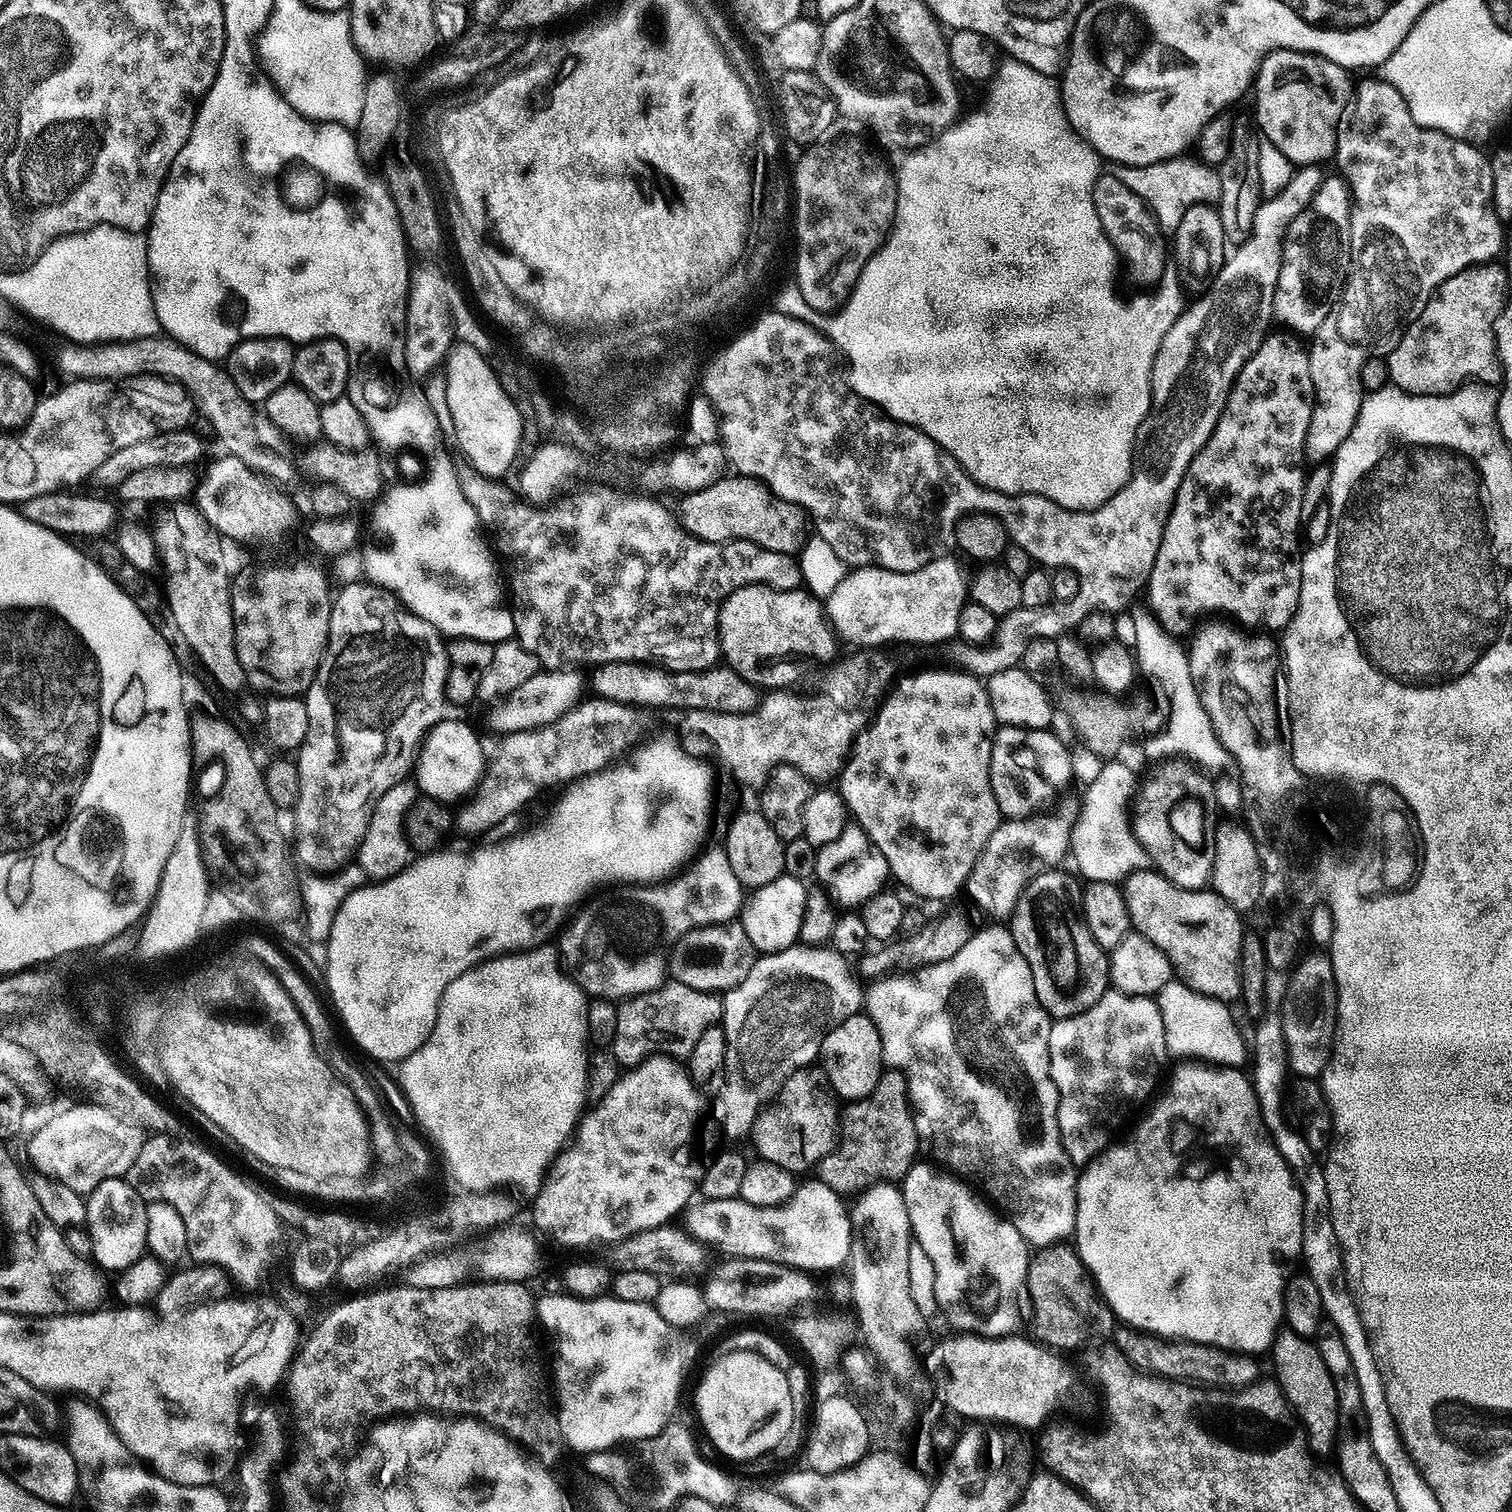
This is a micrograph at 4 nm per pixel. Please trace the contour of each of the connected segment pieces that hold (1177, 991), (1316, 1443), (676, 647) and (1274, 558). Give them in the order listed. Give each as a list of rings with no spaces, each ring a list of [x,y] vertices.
[[[1173,978],[1155,997],[1166,1030],[1166,1046],[1176,1058],[1191,1058],[1213,1066],[1240,1068],[1249,1059],[1250,1048],[1246,1036],[1240,1033],[1236,1020],[1227,1003],[1196,992],[1188,984]]]
[[[1281,1330],[1276,1333],[1276,1340],[1270,1349],[1270,1357],[1276,1371],[1275,1383],[1280,1385],[1284,1396],[1288,1399],[1288,1405],[1296,1413],[1296,1419],[1304,1430],[1309,1452],[1317,1458],[1331,1457],[1336,1450],[1340,1415],[1334,1378],[1330,1378],[1330,1370],[1326,1370],[1326,1362],[1322,1362],[1322,1354],[1309,1337]]]
[[[468,470],[460,476],[460,490],[463,492],[469,505],[476,509],[476,514],[481,525],[489,524],[500,537],[497,538],[494,548],[497,553],[504,555],[508,563],[508,584],[512,587],[512,600],[510,599],[510,611],[515,640],[530,654],[534,654],[541,669],[556,670],[561,666],[580,666],[576,664],[609,664],[610,662],[655,662],[670,672],[704,672],[708,668],[717,667],[721,659],[720,650],[720,606],[732,592],[750,587],[751,584],[764,585],[767,588],[777,588],[789,592],[791,588],[801,587],[800,562],[795,555],[786,552],[766,550],[754,542],[745,540],[729,540],[727,544],[718,542],[706,542],[691,536],[680,525],[675,515],[668,516],[667,512],[660,510],[654,502],[642,502],[642,500],[622,501],[621,504],[608,504],[608,508],[580,508],[580,512],[558,512],[554,506],[546,506],[542,509],[523,506],[512,516],[512,496],[504,488],[499,488],[499,483],[491,479],[477,476],[475,472]]]
[[[1269,331],[1268,335],[1264,337],[1264,341],[1258,346],[1258,350],[1254,350],[1250,362],[1246,362],[1246,366],[1242,366],[1228,395],[1228,404],[1224,407],[1224,413],[1218,418],[1216,429],[1212,432],[1212,437],[1206,442],[1206,446],[1202,446],[1202,450],[1198,450],[1198,454],[1190,462],[1190,466],[1178,486],[1178,494],[1172,503],[1172,509],[1162,534],[1162,542],[1158,546],[1158,558],[1154,558],[1154,570],[1150,570],[1146,589],[1148,611],[1156,617],[1156,621],[1171,636],[1184,638],[1186,635],[1185,637],[1187,637],[1197,627],[1196,619],[1206,615],[1207,612],[1225,612],[1226,615],[1233,616],[1234,619],[1241,620],[1242,623],[1249,624],[1252,628],[1261,624],[1264,628],[1278,628],[1278,630],[1286,629],[1296,613],[1302,586],[1302,574],[1296,547],[1299,546],[1300,540],[1302,544],[1300,515],[1302,514],[1302,494],[1308,481],[1303,460],[1304,458],[1306,460],[1306,434],[1310,430],[1310,418],[1317,402],[1314,394],[1314,382],[1310,378],[1310,358],[1306,344],[1300,341],[1303,339],[1295,331],[1276,331]]]

